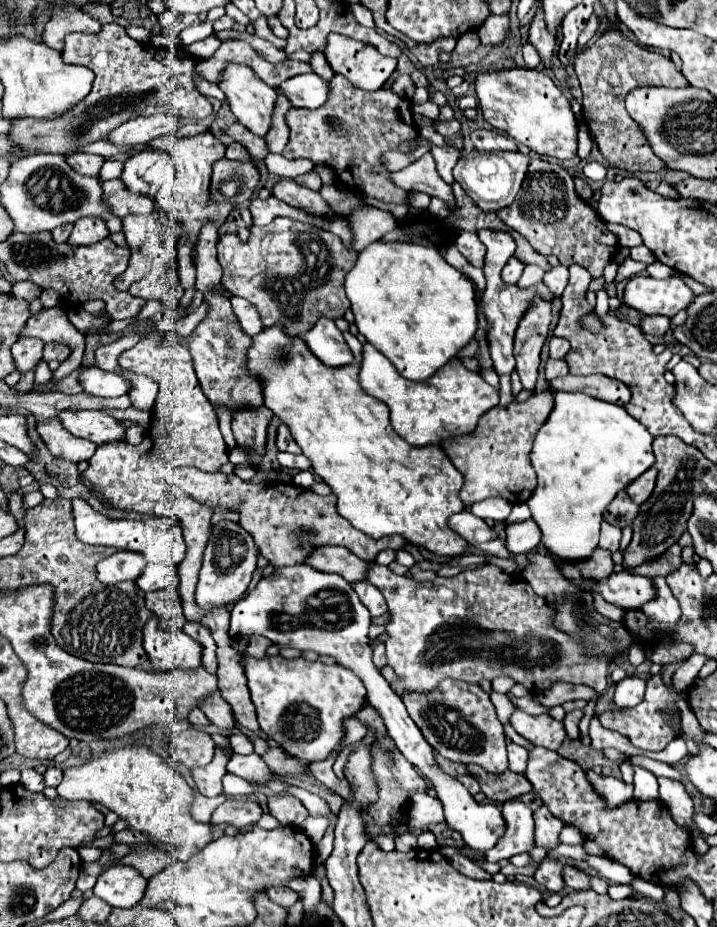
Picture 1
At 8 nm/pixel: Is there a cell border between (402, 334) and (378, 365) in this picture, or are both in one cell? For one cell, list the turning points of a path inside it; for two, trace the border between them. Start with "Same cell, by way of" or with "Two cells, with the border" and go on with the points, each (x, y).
Two cells, with the border (368, 342), (389, 359), (403, 377), (411, 379), (411, 381), (424, 381), (428, 379), (447, 361), (450, 361), (450, 358), (458, 356)

